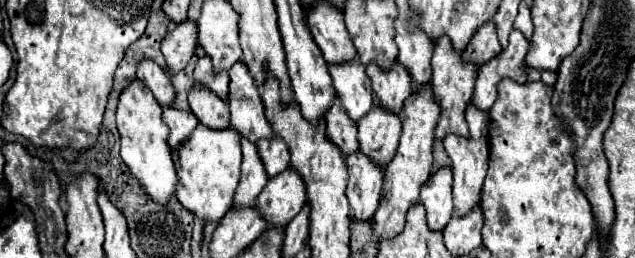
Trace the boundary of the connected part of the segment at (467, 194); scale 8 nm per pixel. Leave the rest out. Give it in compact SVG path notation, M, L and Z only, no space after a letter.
M472 104L466 110L466 122L470 136L446 136L444 148L452 160L452 172L454 172L454 216L466 216L476 202L480 202L480 190L486 178L488 170L488 112L478 112Z

